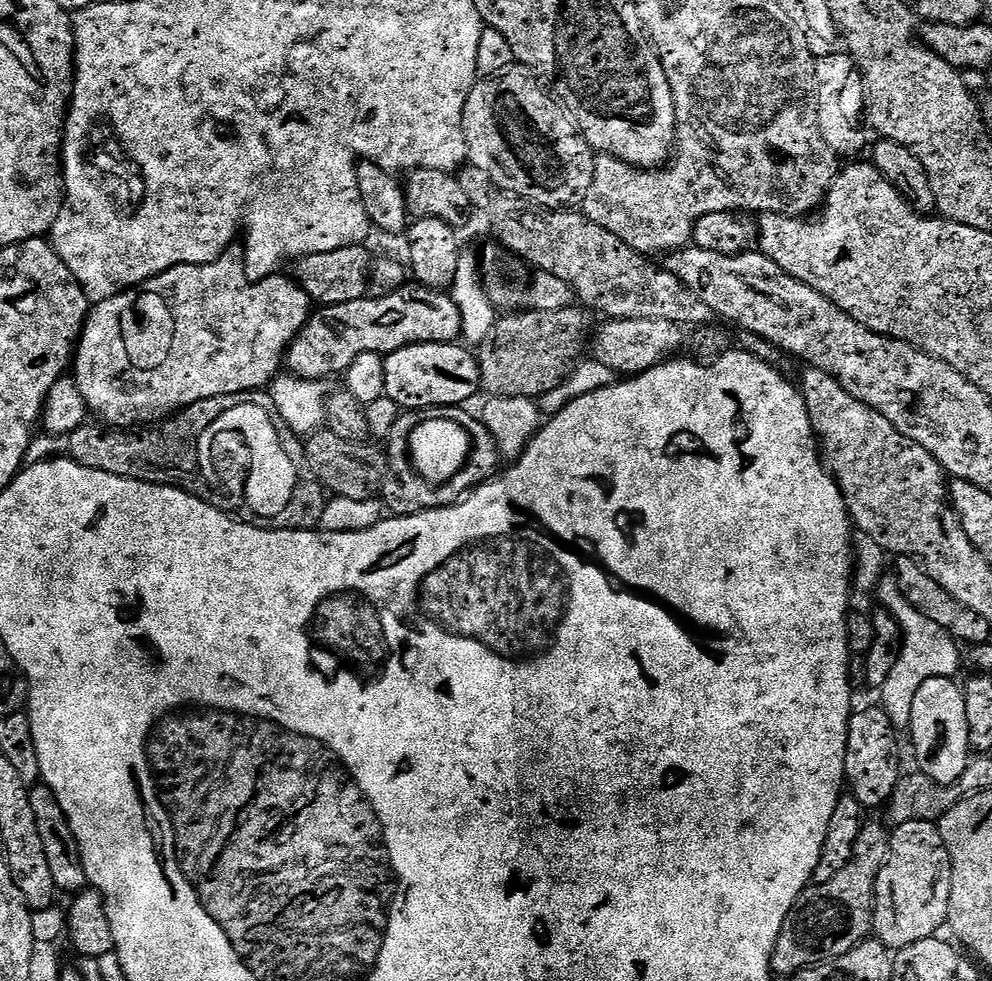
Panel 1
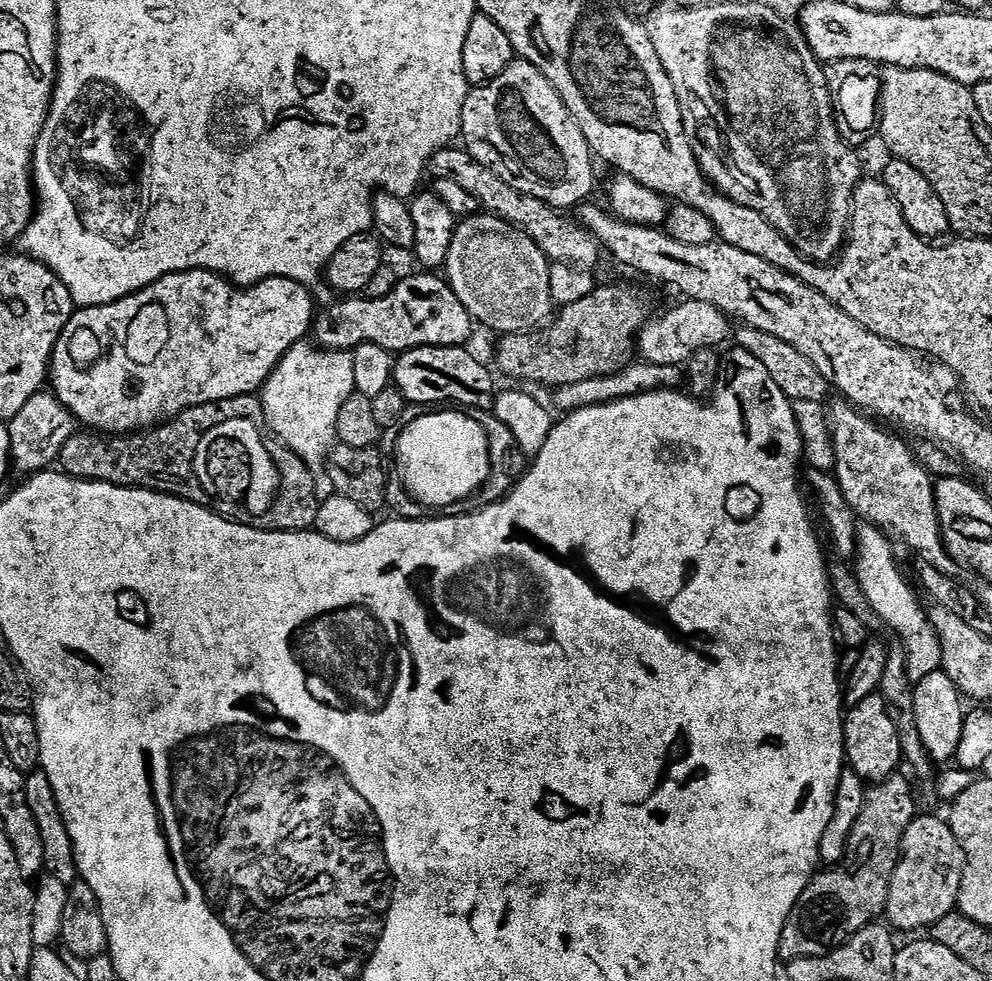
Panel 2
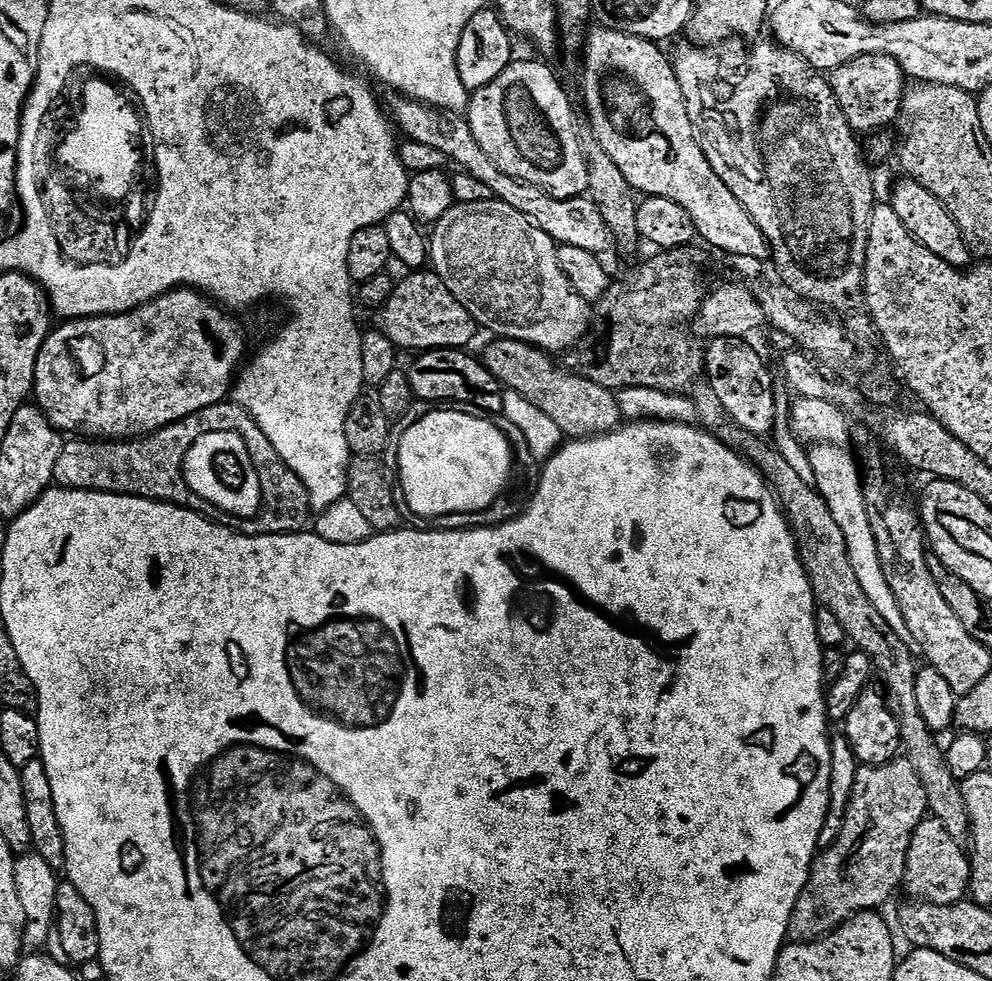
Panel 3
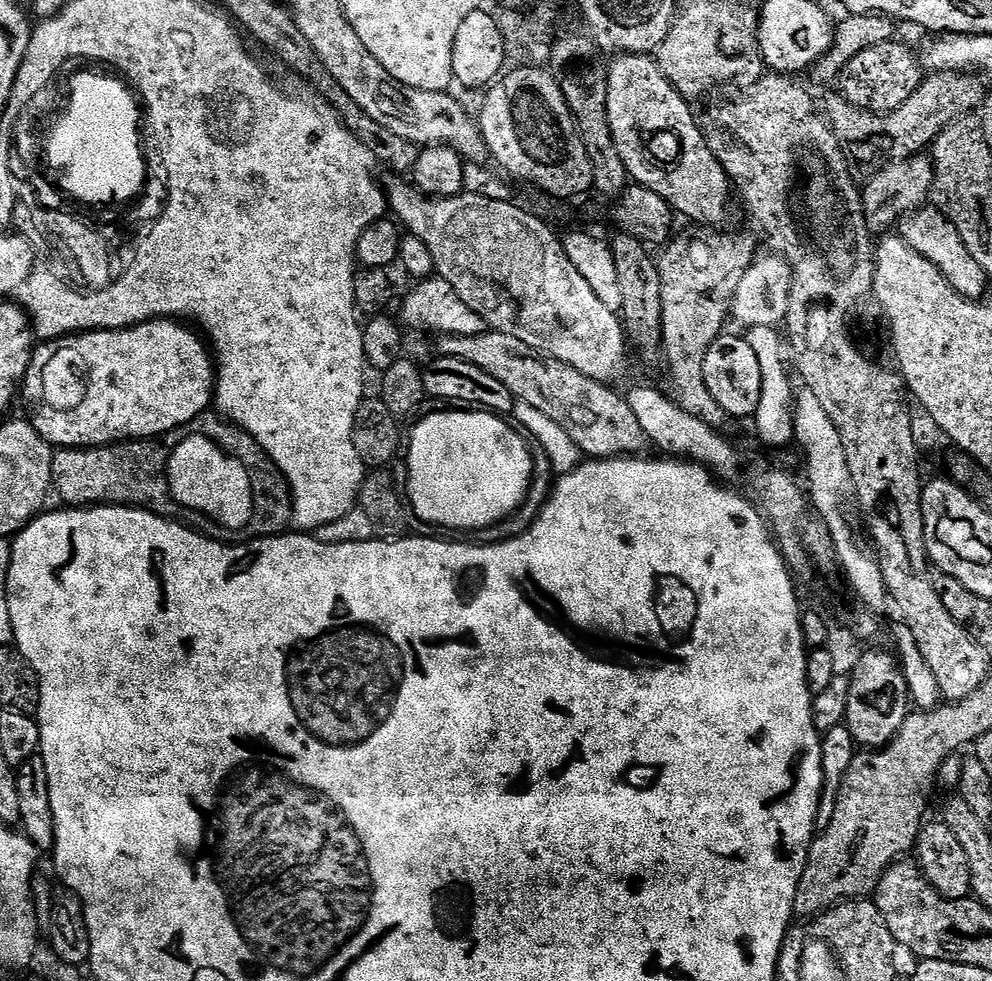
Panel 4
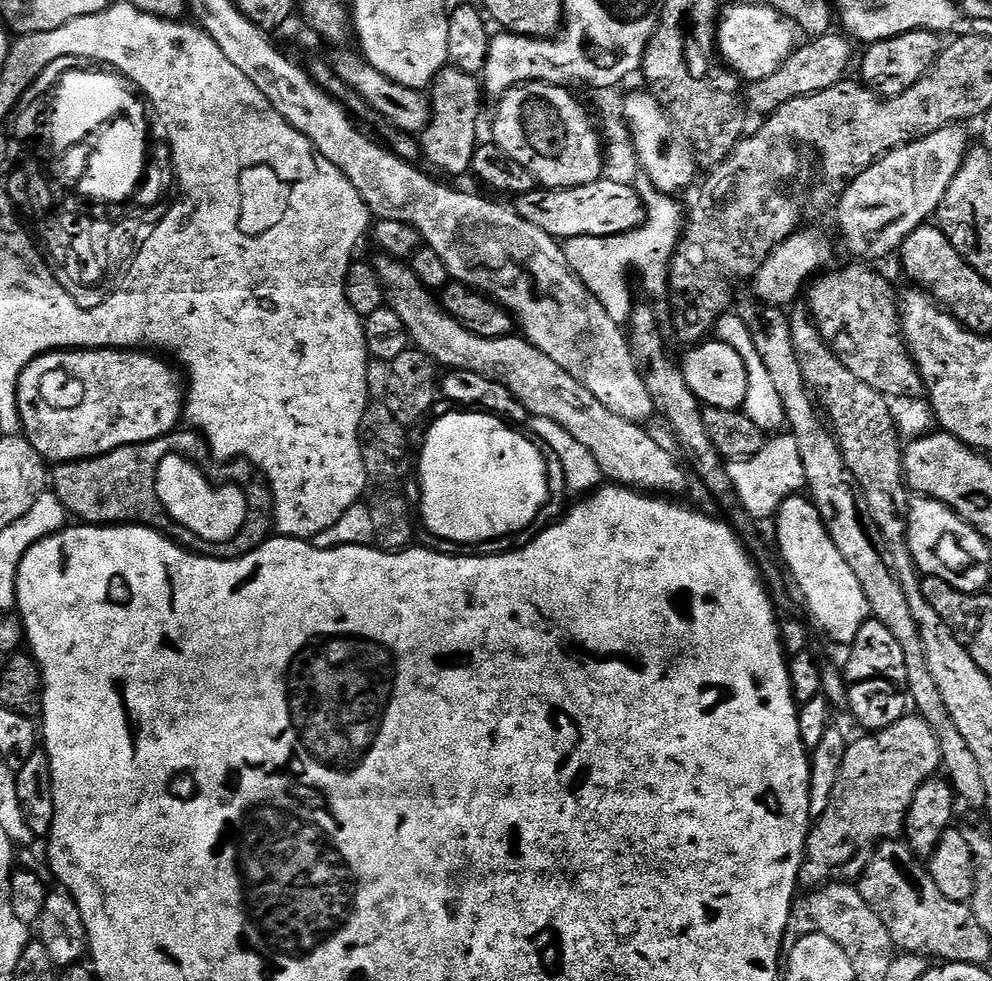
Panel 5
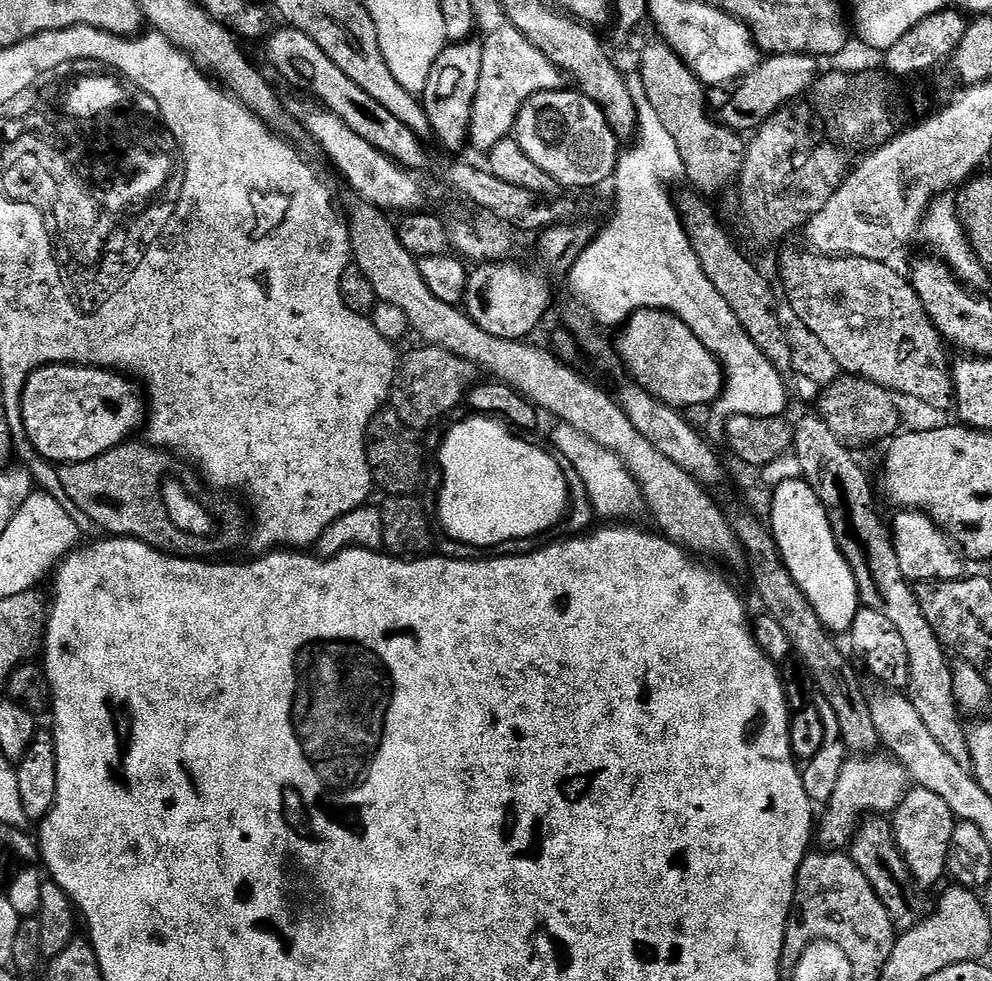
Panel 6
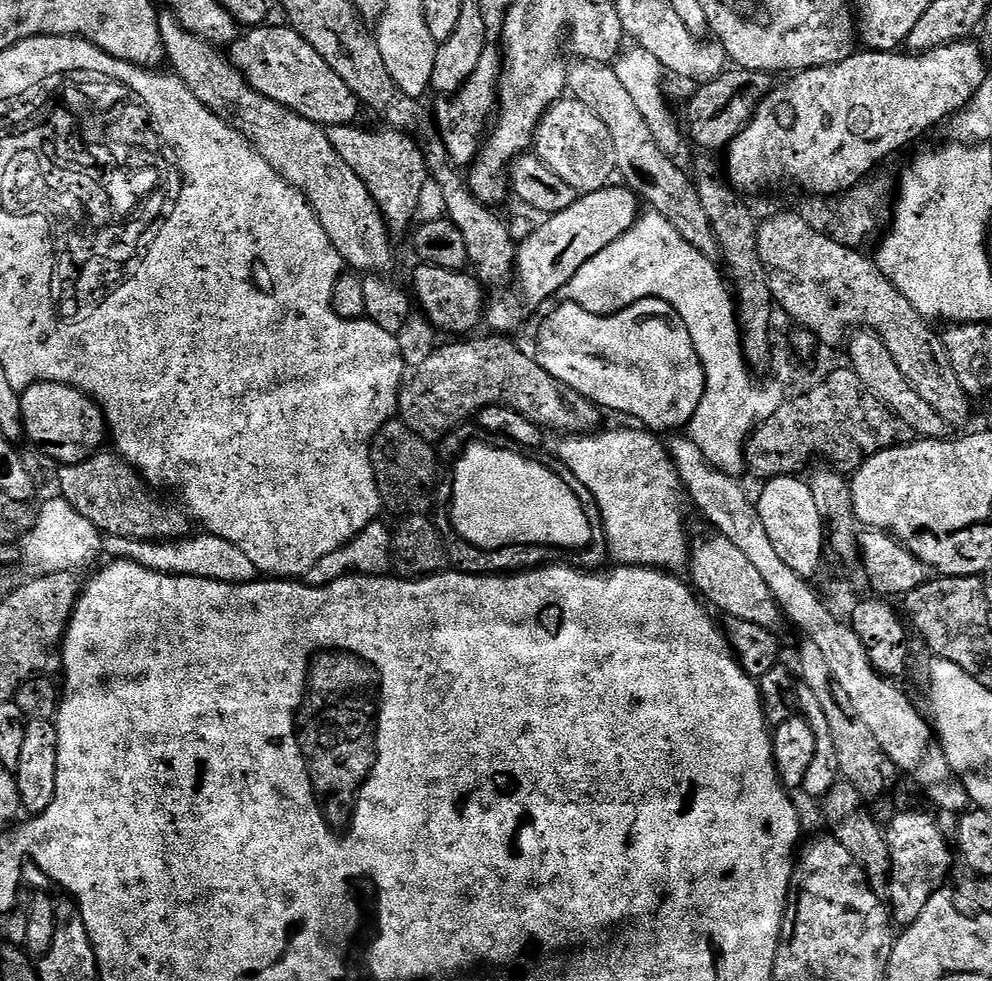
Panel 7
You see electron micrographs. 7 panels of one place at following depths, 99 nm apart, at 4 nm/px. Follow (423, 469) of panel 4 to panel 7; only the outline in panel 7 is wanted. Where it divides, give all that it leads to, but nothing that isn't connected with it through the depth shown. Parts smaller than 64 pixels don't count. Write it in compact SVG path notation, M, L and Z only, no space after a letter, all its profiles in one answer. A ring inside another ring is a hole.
M479 440L473 441L465 447L464 452L457 457L457 460L453 465L455 468L454 476L452 475L451 481L449 505L452 530L467 542L486 550L494 550L508 545L544 545L553 549L555 549L555 547L568 548L573 550L573 552L578 552L589 546L592 541L590 522L588 522L582 504L580 504L580 500L578 500L578 497L576 497L572 488L570 488L570 486L568 486L568 484L566 484L566 482L564 482L564 480L562 480L547 463L542 464L536 460L522 456L524 454L519 451L516 452L504 450L502 448L494 448L488 444L479 442Z

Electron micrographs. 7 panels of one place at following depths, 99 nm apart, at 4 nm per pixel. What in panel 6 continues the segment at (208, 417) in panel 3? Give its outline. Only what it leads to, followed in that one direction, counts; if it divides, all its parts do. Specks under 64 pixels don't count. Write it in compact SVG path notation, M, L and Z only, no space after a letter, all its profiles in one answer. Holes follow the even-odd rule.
M125 442L123 444L119 444L116 448L111 448L110 450L106 450L106 454L98 454L98 458L90 458L86 462L74 462L73 464L61 464L59 465L58 472L60 472L60 488L64 491L63 499L67 501L69 505L73 509L74 507L77 508L78 511L81 512L82 515L85 516L88 520L93 520L94 523L97 524L98 527L101 528L101 533L107 534L109 537L112 538L127 538L130 540L142 540L144 543L149 544L151 548L156 549L157 552L164 552L168 556L179 556L181 558L220 558L223 552L232 552L235 550L236 547L239 546L240 543L244 540L244 520L242 517L239 516L236 512L228 512L224 516L224 520L228 523L228 533L225 534L221 540L214 540L212 539L204 539L204 538L197 538L191 536L190 533L184 533L182 530L178 528L170 520L170 516L167 514L167 510L164 508L163 498L161 496L161 485L162 485L162 477L160 478L159 474L156 472L152 472L152 468L156 468L159 466L160 463L163 462L165 453L161 451L159 448L153 448L151 444L147 442L141 442L141 444L132 444L133 442Z

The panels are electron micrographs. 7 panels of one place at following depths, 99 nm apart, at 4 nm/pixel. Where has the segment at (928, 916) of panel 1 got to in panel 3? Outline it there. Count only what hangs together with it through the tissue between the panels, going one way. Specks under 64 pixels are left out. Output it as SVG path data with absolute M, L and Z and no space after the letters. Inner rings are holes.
M925 818L918 827L912 831L910 844L906 850L903 891L908 891L913 901L926 904L958 904L969 895L972 883L972 863L967 851L962 849L961 841L950 838L946 826L942 822Z

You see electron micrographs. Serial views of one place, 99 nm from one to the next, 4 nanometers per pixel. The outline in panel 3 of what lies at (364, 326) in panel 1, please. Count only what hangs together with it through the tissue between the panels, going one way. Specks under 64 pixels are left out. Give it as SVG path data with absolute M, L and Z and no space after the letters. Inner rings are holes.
M416 270L404 281L397 283L392 289L392 296L379 309L380 324L378 331L386 334L397 349L413 348L419 354L434 348L467 349L468 343L478 333L476 319L450 294L450 290L442 282L442 278L432 270Z

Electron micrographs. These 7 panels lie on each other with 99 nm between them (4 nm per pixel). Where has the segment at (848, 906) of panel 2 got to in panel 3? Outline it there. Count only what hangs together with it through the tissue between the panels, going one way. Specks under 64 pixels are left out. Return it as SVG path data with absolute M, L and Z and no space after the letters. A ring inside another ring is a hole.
M907 758L888 760L885 764L862 766L854 778L854 790L850 794L848 809L842 822L838 838L828 848L823 849L812 862L812 873L808 875L806 886L790 914L788 940L793 944L806 944L822 940L835 932L841 924L861 912L883 909L882 906L892 896L895 888L904 883L906 850L910 844L912 831L929 815L926 790L918 782L914 766Z

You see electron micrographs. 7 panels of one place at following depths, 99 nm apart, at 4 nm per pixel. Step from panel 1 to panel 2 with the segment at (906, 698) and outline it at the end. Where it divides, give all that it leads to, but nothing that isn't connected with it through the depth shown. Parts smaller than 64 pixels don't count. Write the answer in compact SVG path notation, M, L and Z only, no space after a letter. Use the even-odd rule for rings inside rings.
M861 523L856 529L854 571L862 586L862 594L866 594L866 602L870 602L873 612L878 614L878 618L882 618L884 628L896 631L896 636L900 639L897 640L899 647L904 649L906 674L909 681L917 682L928 674L941 671L940 639L928 620L927 611L923 607L920 609L915 592L904 578L891 543L893 541L880 529L872 524Z

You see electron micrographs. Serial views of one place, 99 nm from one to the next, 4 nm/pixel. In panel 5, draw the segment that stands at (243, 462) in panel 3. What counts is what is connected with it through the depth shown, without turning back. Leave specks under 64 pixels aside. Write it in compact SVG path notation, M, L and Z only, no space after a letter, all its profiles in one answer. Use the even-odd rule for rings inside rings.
M172 453L159 463L155 472L155 488L159 501L167 510L173 523L186 526L197 539L208 544L221 544L234 538L245 525L250 507L247 491L237 484L216 486L192 462L181 453Z

